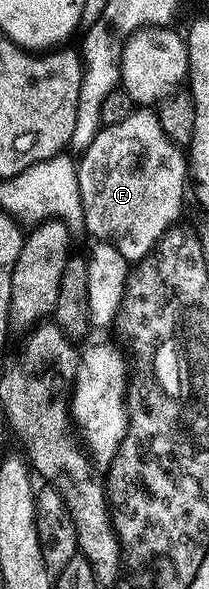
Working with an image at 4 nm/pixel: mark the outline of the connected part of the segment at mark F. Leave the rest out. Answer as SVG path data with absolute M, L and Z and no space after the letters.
M136 109L130 113L129 117L124 119L122 123L101 126L99 132L93 137L81 159L78 159L77 182L80 183L81 207L83 228L85 232L89 232L93 240L97 242L108 243L119 251L129 263L142 260L149 252L150 254L157 248L162 238L175 225L176 219L182 211L182 199L184 197L184 187L188 185L188 161L183 152L175 145L166 134L159 123L159 119L155 112L146 109Z

